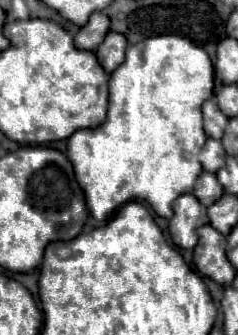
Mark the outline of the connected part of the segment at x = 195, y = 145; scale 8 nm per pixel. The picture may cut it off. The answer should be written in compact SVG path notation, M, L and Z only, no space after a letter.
M153 36L127 48L125 62L111 72L109 80L109 110L107 120L93 132L75 132L67 140L66 154L75 168L75 178L81 184L87 208L95 220L107 220L117 206L133 200L147 202L159 216L173 216L177 196L191 192L201 164L197 154L205 146L205 130L201 104L213 94L213 64L207 52L181 36Z

